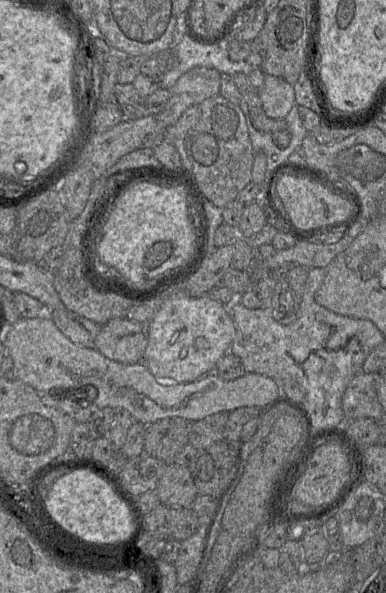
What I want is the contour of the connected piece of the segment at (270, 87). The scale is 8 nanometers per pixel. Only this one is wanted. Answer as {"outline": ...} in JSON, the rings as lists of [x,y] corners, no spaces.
{"outline":[[[265,74],[259,97],[268,117],[284,119],[295,105],[294,85],[281,77]]]}

